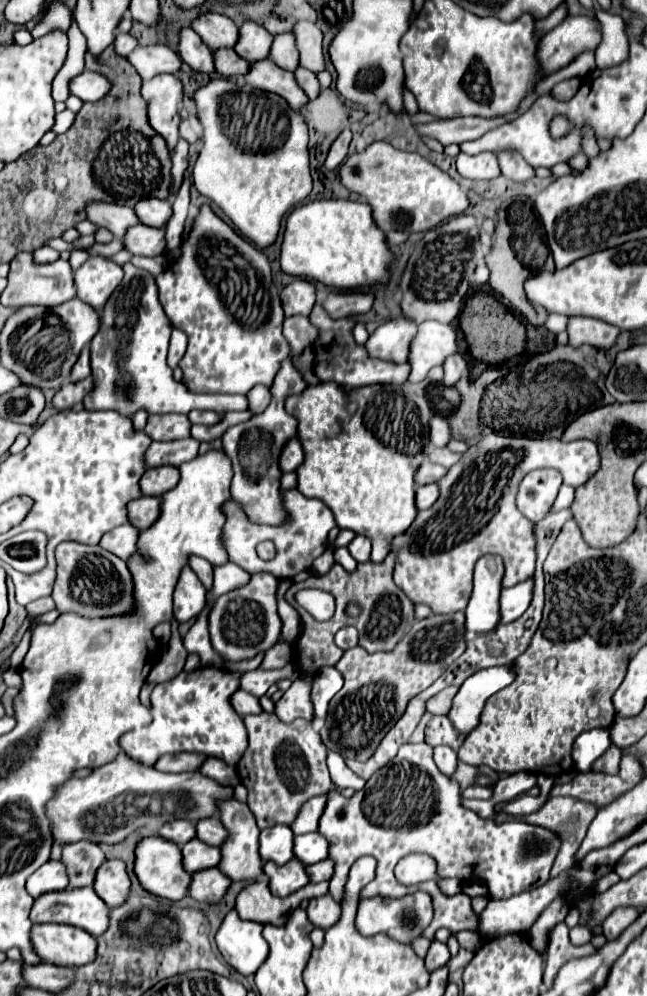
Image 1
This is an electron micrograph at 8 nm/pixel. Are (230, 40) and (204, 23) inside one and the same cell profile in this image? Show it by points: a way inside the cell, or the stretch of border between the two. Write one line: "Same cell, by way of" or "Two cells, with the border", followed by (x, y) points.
Same cell, by way of (216, 32)

